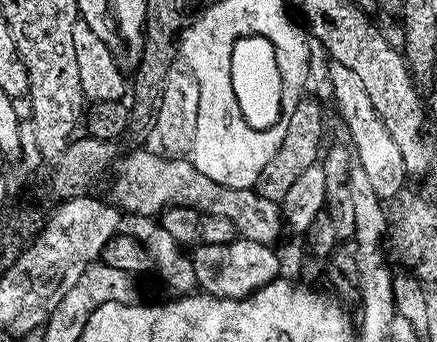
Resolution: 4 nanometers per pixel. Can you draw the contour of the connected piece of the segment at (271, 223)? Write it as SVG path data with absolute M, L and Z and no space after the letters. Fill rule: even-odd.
M132 152L119 161L110 200L121 212L156 218L169 208L193 208L211 216L226 218L243 239L269 246L277 243L275 240L279 238L280 231L285 231L286 228L281 205L277 201L262 198L255 187L222 186L214 182L214 178L206 178L202 170L192 165L191 159L159 155L155 156L152 152Z

